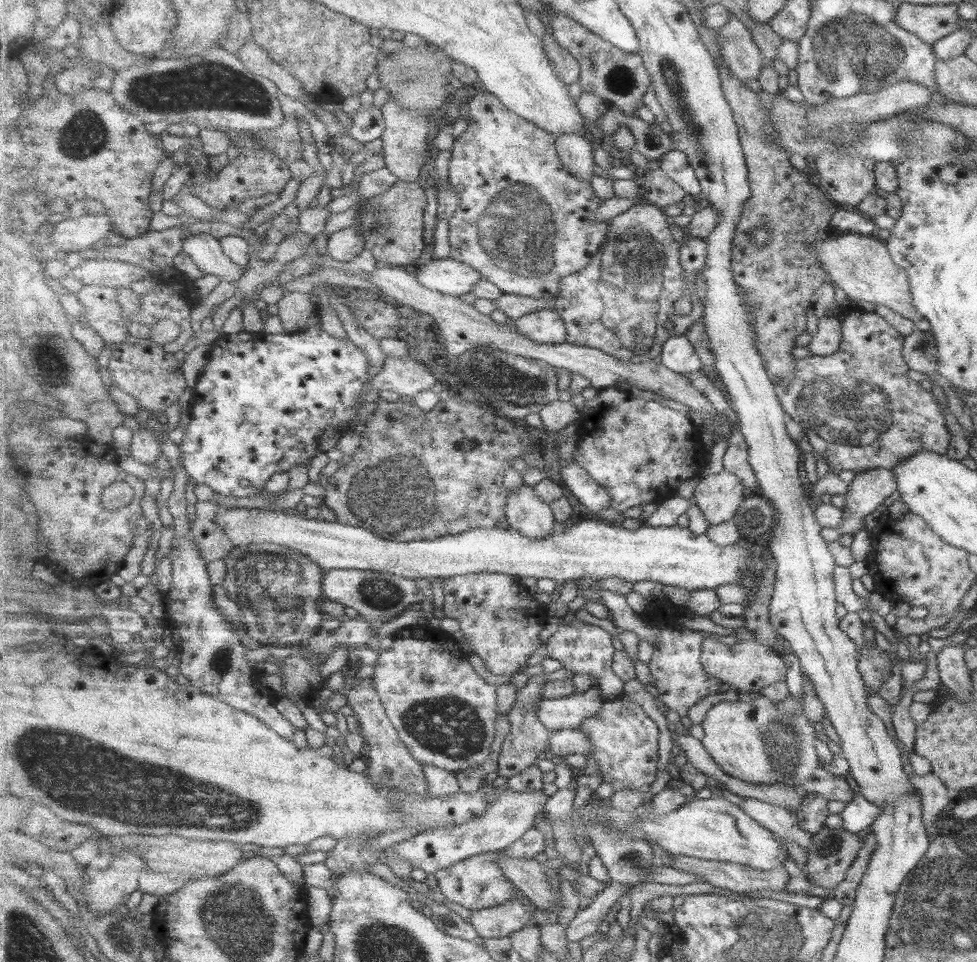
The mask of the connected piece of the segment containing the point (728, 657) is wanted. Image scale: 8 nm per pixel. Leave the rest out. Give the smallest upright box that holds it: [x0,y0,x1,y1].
[701,635,787,692]

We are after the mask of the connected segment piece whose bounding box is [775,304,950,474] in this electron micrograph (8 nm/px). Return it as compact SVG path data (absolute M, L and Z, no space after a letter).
M856 304L841 310L844 315L843 321L839 322L841 339L837 350L827 356L811 355L803 358L794 359L794 378L790 378L790 382L784 382L782 378L778 378L775 382L776 393L783 406L785 413L788 414L788 419L793 422L800 423L803 426L805 439L813 448L813 454L819 454L821 458L827 461L828 471L833 474L839 473L841 470L852 470L854 473L866 471L872 468L886 468L891 470L897 463L900 463L905 458L909 458L912 454L921 451L934 452L940 455L945 454L945 449L949 444L949 433L945 427L943 415L941 415L940 406L933 398L931 392L923 390L919 382L913 381L907 377L908 366L903 360L901 349L904 338L900 336L888 323L878 316L876 313L863 311Z

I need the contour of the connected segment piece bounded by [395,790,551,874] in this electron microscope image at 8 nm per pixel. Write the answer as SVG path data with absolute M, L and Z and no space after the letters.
M504 790L483 816L477 816L469 824L419 832L410 839L395 844L396 853L404 864L420 868L426 874L436 874L475 855L505 851L535 827L538 816L545 810L549 800L551 797L542 791L523 793Z

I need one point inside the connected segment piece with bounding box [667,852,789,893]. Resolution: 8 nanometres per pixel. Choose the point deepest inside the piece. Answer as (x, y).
(739, 878)

